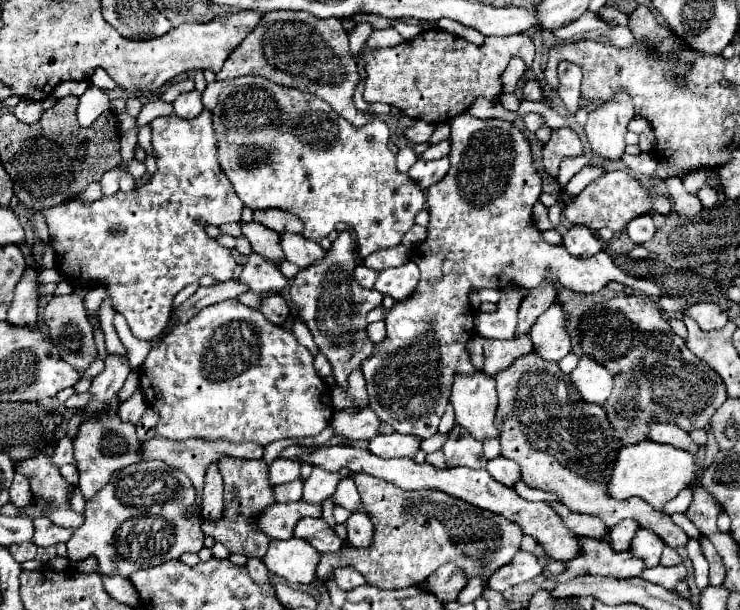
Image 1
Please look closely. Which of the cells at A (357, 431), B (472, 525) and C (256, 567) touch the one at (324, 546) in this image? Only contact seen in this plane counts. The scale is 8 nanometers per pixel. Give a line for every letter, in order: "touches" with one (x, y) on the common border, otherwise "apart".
A: apart
B: touches (333, 552)
C: apart

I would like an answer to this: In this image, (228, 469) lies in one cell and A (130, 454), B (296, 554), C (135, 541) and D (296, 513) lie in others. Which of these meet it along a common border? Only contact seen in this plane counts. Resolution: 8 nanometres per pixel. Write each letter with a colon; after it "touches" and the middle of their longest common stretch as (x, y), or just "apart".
A: apart
B: touches (268, 548)
C: touches (201, 528)
D: touches (257, 517)

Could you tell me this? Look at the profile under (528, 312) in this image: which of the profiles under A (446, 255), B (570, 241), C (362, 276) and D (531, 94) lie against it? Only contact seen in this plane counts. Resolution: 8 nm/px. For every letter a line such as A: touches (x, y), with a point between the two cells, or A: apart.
A: touches (551, 282)
B: apart
C: apart
D: apart

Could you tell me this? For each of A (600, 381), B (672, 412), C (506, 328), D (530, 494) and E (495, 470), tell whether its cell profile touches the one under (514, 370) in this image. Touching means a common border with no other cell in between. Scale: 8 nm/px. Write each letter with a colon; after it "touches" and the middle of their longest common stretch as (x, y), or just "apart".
A: touches (579, 393)
B: touches (610, 426)
C: apart
D: touches (543, 490)
E: touches (516, 463)

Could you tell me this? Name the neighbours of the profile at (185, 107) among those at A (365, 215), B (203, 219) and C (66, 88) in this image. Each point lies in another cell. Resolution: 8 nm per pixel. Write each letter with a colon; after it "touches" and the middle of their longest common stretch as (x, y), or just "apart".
A: touches (201, 101)
B: touches (187, 118)
C: apart

